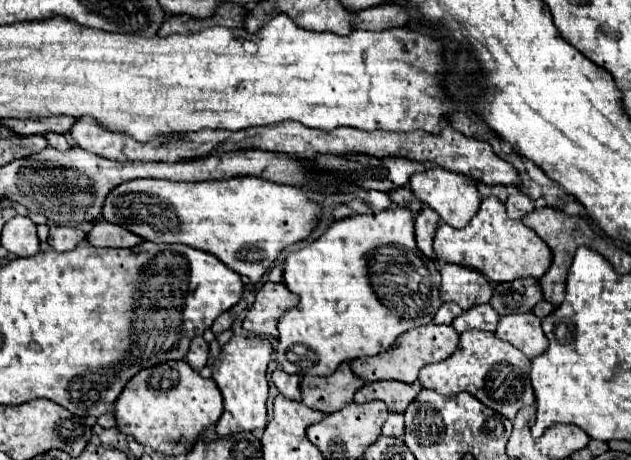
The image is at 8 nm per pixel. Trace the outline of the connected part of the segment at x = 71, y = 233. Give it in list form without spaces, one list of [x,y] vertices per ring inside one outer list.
[[[52,226],[50,228],[50,236],[48,236],[48,244],[56,252],[68,252],[78,242],[82,242],[84,236],[86,234],[80,228],[76,228],[76,226]]]

